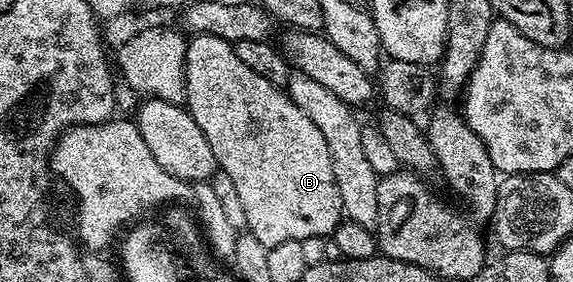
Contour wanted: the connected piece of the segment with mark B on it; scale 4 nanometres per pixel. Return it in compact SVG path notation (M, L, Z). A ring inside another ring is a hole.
M200 32L186 41L186 99L184 107L191 118L204 130L208 146L216 158L219 169L236 185L236 194L244 205L246 228L268 250L277 250L282 242L299 240L310 242L317 236L333 237L344 220L340 202L340 186L332 174L332 158L324 134L308 119L308 114L292 102L292 98L279 85L260 78L256 70L244 66L236 58L234 45L224 38Z

